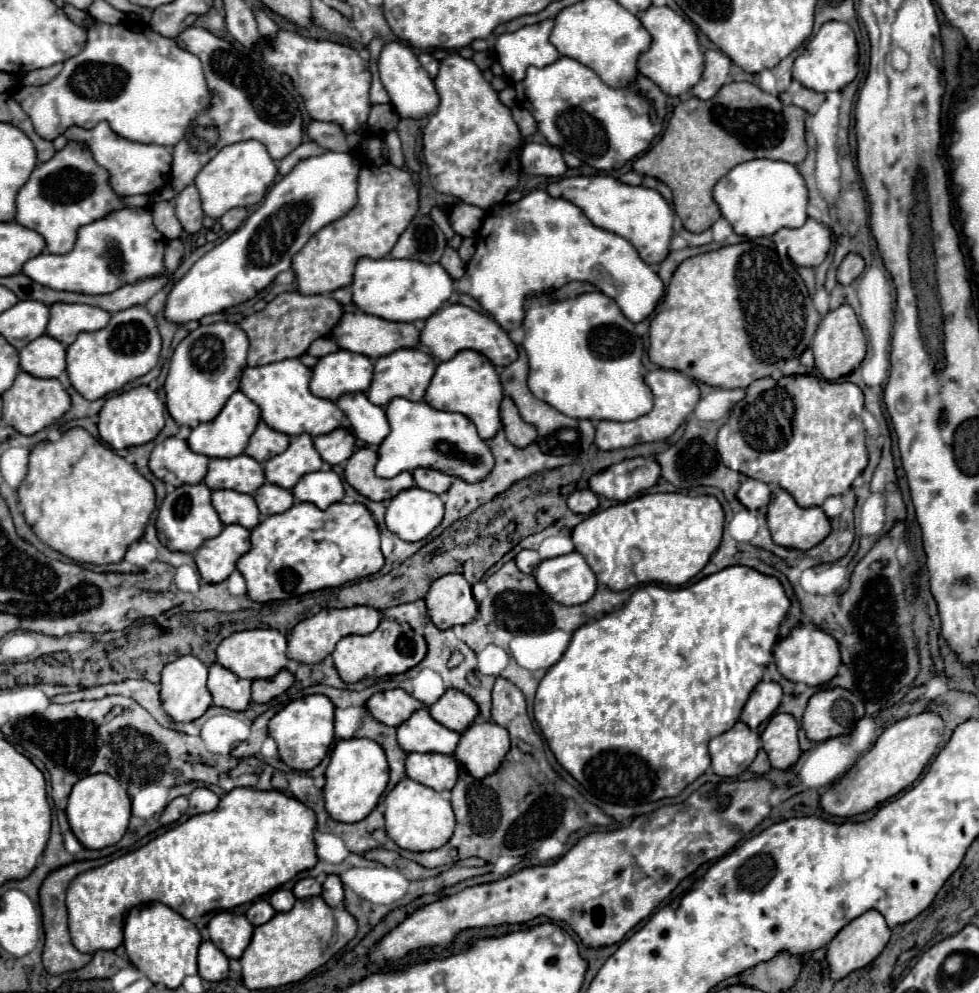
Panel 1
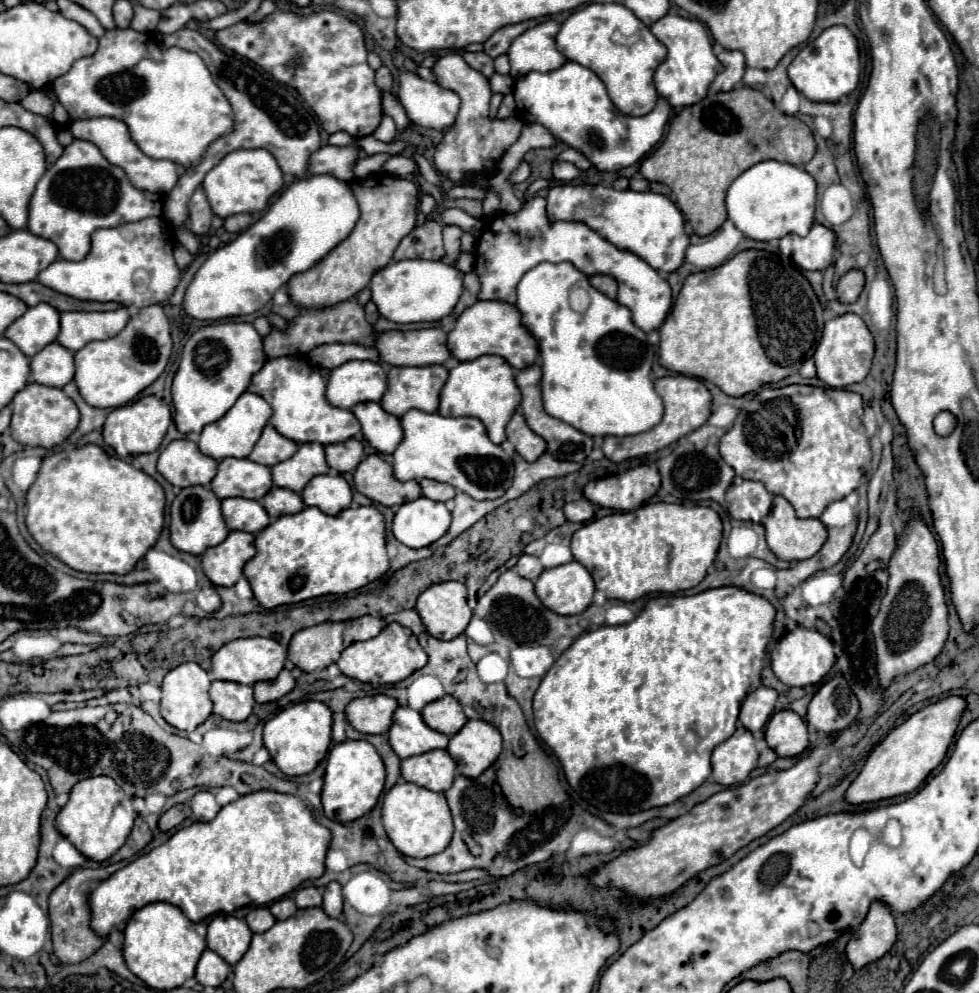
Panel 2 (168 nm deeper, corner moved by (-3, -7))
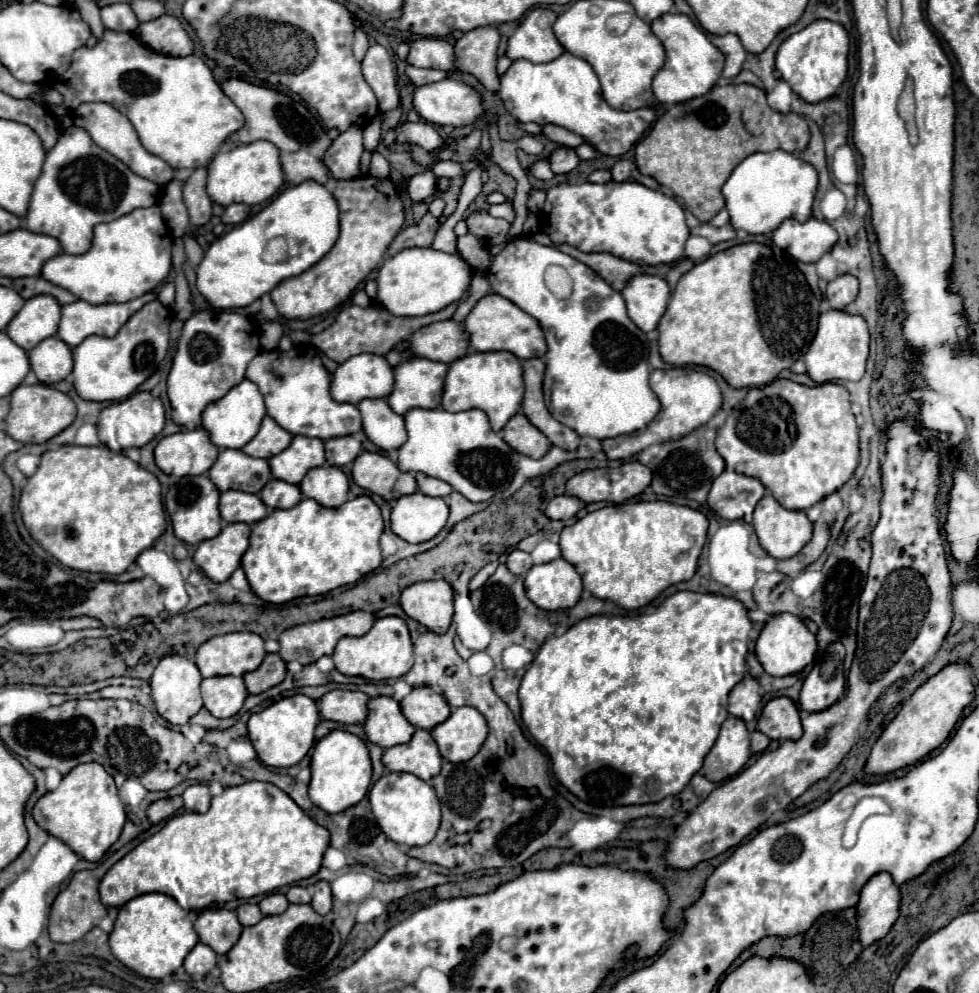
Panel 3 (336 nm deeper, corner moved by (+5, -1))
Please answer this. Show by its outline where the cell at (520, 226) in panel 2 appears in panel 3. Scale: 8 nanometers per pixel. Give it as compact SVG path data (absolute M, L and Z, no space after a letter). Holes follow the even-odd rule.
M634 276L622 296L628 306L628 314L636 320L636 326L642 332L650 332L658 326L670 298L670 288L664 278L660 276Z

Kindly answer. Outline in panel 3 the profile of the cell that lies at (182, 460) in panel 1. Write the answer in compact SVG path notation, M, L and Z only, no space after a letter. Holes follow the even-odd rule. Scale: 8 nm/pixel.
M204 428L164 436L154 448L158 468L178 478L204 474L218 454L220 450L212 444Z

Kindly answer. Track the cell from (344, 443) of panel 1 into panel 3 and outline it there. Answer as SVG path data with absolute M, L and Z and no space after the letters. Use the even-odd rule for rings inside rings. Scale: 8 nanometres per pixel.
M342 436L342 438L326 440L324 446L326 446L326 462L330 466L350 464L352 460L356 460L356 456L362 450L360 440L356 440L354 436Z

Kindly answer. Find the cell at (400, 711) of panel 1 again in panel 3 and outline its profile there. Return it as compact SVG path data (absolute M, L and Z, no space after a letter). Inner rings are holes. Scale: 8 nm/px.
M332 690L318 700L320 716L324 720L342 722L342 724L362 724L368 714L368 696L364 692L350 690Z

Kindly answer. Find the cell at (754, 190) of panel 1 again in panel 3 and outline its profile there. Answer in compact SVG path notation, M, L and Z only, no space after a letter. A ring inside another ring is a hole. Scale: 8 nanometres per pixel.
M784 150L756 152L742 160L726 184L722 194L726 198L726 208L730 212L730 222L734 230L744 230L748 234L768 234L774 232L786 218L796 218L800 222L812 216L812 204L818 188L818 172L812 164L796 158Z

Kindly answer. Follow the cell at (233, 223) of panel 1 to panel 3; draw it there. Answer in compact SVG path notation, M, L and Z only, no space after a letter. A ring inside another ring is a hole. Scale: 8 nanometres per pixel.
M230 204L222 214L222 222L228 226L236 226L248 218L248 212L250 212L248 204Z

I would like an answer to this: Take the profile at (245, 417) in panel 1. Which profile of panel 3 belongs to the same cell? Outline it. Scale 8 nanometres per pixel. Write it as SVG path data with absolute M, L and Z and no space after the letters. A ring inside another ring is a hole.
M242 380L238 386L234 386L224 398L208 404L208 408L202 414L202 426L208 430L212 436L212 442L218 448L242 448L256 436L260 430L260 422L266 416L266 406L264 406L264 396L260 394L258 386L252 380Z

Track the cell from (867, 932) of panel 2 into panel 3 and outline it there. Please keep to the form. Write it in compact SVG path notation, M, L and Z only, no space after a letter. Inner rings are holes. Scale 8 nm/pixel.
M888 872L874 874L862 888L858 902L858 928L864 946L886 936L900 914L900 886Z

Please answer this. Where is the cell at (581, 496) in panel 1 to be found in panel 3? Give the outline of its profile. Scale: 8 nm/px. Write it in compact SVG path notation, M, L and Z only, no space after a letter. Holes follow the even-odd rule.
M556 496L546 508L546 516L550 520L568 520L568 518L576 516L580 506L582 506L582 502L576 500L574 496Z

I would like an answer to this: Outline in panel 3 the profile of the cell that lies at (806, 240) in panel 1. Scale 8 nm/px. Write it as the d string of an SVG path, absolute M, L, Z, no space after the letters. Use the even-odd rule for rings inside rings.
M788 218L773 232L772 242L795 261L816 263L832 250L838 234L828 222L818 218L808 222Z

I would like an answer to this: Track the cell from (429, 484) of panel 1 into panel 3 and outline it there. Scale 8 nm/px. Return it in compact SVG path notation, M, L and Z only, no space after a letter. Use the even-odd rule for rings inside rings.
M416 474L416 484L418 484L418 490L426 496L448 496L452 492L450 484L426 474Z

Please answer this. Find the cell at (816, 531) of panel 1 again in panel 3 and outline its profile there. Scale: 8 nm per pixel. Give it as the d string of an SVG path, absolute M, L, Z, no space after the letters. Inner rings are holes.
M766 494L756 510L752 526L760 546L776 560L792 558L812 538L812 522L804 512L786 510L770 494Z

